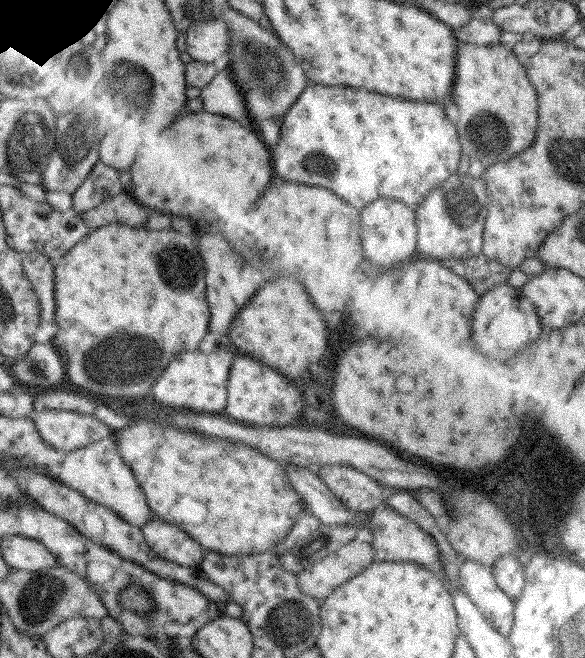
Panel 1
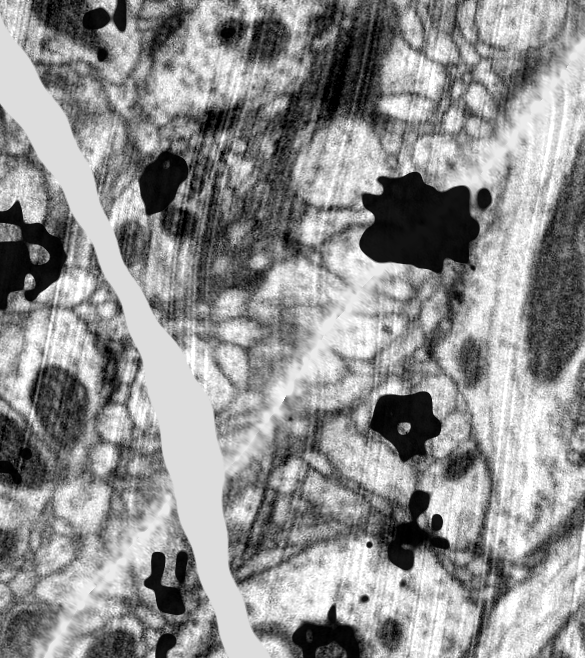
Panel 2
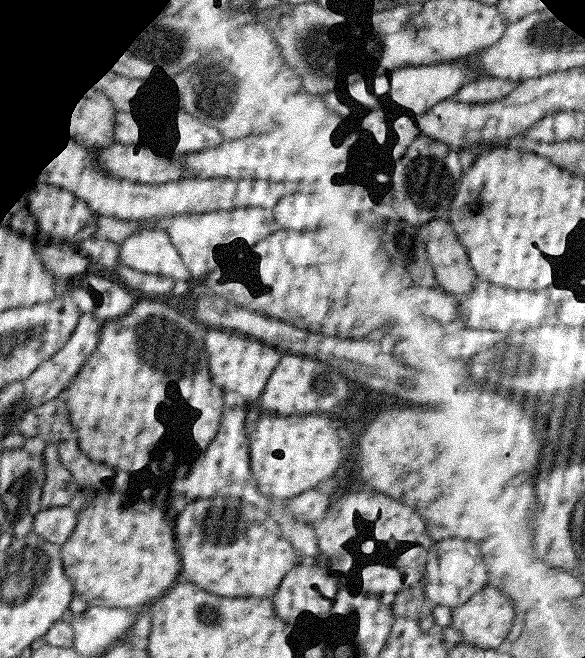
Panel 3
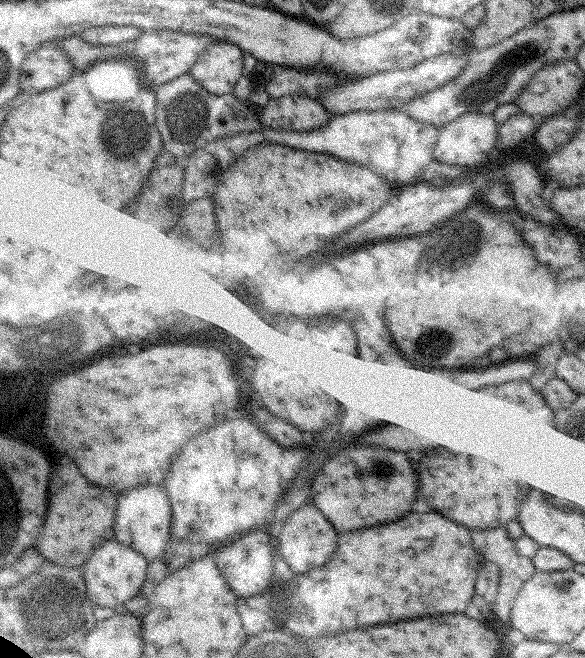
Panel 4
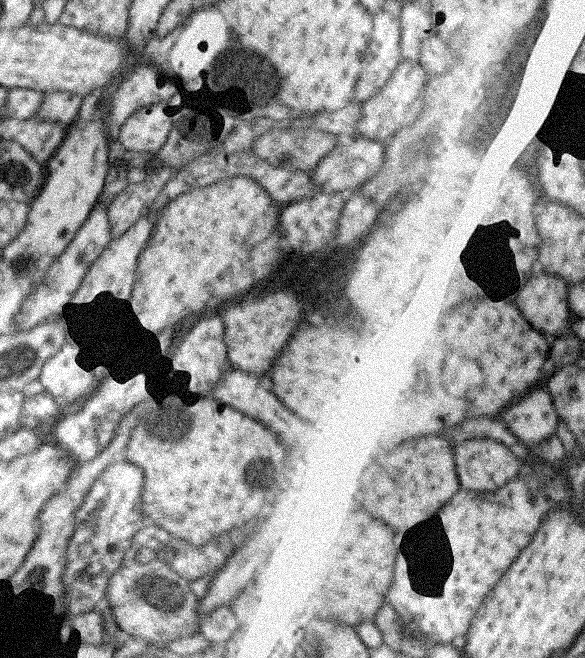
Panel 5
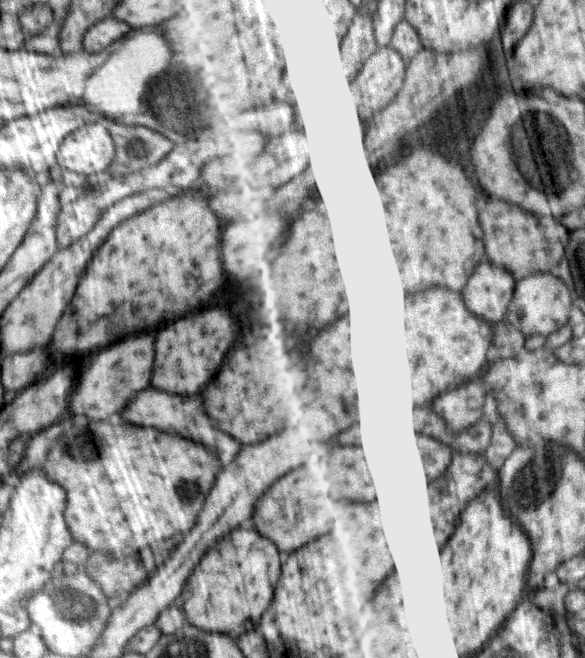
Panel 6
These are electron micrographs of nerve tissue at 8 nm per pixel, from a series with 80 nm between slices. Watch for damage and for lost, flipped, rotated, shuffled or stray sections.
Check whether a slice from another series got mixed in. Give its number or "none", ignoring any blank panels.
2

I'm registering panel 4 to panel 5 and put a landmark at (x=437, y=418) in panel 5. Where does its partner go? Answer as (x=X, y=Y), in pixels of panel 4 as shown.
(x=294, y=471)

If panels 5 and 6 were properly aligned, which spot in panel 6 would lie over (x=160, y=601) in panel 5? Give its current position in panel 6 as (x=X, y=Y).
(x=88, y=620)

